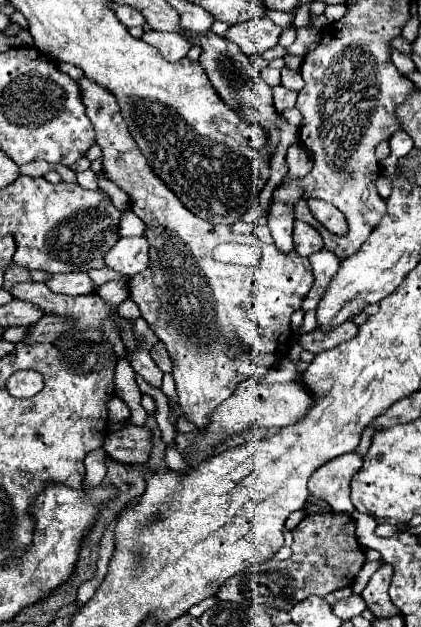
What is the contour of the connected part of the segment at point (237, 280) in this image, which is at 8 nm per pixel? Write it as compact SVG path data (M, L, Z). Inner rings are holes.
M80 78L78 84L82 88L86 116L94 124L96 144L102 148L104 172L114 184L128 192L132 200L132 210L146 224L144 238L150 244L150 264L146 270L142 270L142 274L136 274L128 280L130 298L138 304L142 318L150 324L154 334L166 344L166 350L172 360L172 378L176 382L180 416L192 422L196 430L202 432L208 426L216 406L230 398L240 382L248 378L262 378L270 370L270 366L258 364L262 362L260 358L266 358L262 354L286 354L288 340L292 336L290 316L302 308L302 300L306 298L314 282L310 260L298 256L296 252L282 254L274 246L268 226L261 227L259 237L254 233L239 235L232 232L232 226L206 222L194 216L190 210L186 210L182 202L174 196L174 192L168 190L164 182L158 180L146 164L146 158L138 150L126 124L122 122L116 98L88 78ZM198 332L208 332L206 344L202 346L206 350L204 354L198 352ZM232 346L238 346L242 354L228 356Z

